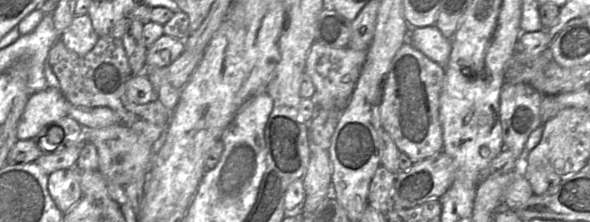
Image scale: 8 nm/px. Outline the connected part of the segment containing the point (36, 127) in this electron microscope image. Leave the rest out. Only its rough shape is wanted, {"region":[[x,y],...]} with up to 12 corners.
{"region":[[48,86],[31,94],[17,126],[34,139],[68,116],[68,101]]}

